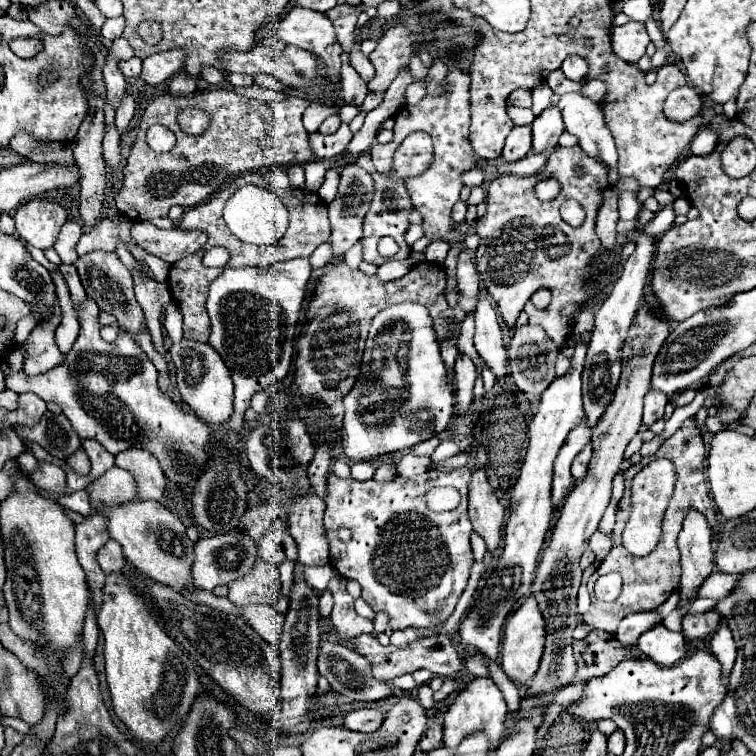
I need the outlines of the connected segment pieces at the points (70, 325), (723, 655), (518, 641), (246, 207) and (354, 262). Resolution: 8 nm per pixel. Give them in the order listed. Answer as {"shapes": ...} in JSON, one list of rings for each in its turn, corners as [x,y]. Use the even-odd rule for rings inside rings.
{"shapes":[[[[50,271],[54,283],[56,283],[56,291],[58,291],[58,299],[60,299],[60,309],[62,309],[62,321],[60,325],[56,327],[56,343],[58,343],[58,349],[62,353],[68,353],[72,343],[76,341],[78,337],[78,319],[76,319],[76,309],[70,301],[70,293],[68,293],[68,287],[66,287],[66,281],[62,279],[60,271]]],[[[722,621],[718,625],[718,629],[712,635],[710,641],[710,651],[718,657],[718,661],[722,663],[722,673],[728,677],[732,667],[734,667],[734,659],[736,659],[736,645],[732,639],[732,633],[728,629],[728,625]]],[[[528,597],[518,611],[514,611],[504,627],[504,637],[502,637],[502,651],[500,651],[500,667],[502,671],[510,677],[514,683],[526,683],[532,679],[534,671],[540,665],[540,655],[544,647],[544,619],[542,613],[538,611],[538,605],[534,603],[534,597]]],[[[254,185],[240,187],[224,205],[224,221],[228,229],[242,241],[254,243],[254,245],[274,245],[286,231],[288,223],[288,211],[284,203],[270,191]],[[274,227],[274,229],[268,229]],[[284,227],[284,229],[282,229]]],[[[358,243],[344,255],[344,259],[342,259],[348,267],[358,267],[360,265],[360,261],[362,261],[362,249],[358,247]]]]}

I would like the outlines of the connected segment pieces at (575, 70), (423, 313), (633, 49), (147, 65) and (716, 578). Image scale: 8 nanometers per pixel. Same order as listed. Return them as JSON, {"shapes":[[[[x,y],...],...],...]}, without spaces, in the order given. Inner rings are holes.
{"shapes":[[[[566,57],[560,71],[570,79],[570,81],[582,81],[584,75],[588,73],[588,65],[582,57]]],[[[402,303],[380,311],[370,327],[370,337],[366,341],[362,367],[354,389],[344,397],[344,433],[342,433],[342,447],[346,457],[352,459],[370,459],[384,453],[394,453],[400,449],[408,449],[420,441],[436,437],[440,431],[446,429],[450,417],[454,415],[454,389],[446,383],[446,369],[440,357],[440,345],[436,341],[432,319],[426,307],[418,303]],[[392,401],[392,405],[382,409],[380,405]]],[[[628,21],[622,27],[612,29],[612,51],[626,63],[636,63],[644,53],[650,37],[642,23]]],[[[182,47],[154,53],[154,55],[146,57],[142,63],[142,79],[150,85],[158,85],[158,83],[170,79],[172,75],[180,73],[184,67],[184,61],[186,61],[186,49],[182,49]]],[[[712,573],[708,575],[702,585],[696,591],[696,597],[712,597],[712,599],[720,599],[722,595],[726,595],[726,591],[730,591],[730,587],[734,585],[734,579],[738,579],[738,575],[722,575],[722,573]]]]}

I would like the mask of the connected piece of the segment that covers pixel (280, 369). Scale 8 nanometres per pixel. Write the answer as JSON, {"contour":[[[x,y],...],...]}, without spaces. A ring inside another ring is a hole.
{"contour":[[[308,259],[276,263],[270,269],[244,267],[224,269],[208,291],[208,315],[211,331],[208,343],[222,355],[234,379],[234,415],[228,427],[242,429],[244,411],[256,391],[280,381],[292,363],[296,323],[300,317],[306,283],[310,279]]]}

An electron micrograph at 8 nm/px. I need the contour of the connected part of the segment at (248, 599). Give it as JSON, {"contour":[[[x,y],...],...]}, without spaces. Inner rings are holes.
{"contour":[[[262,559],[254,563],[248,575],[228,583],[228,599],[238,607],[246,607],[252,603],[268,603],[274,607],[278,595],[280,595],[278,567]]]}

